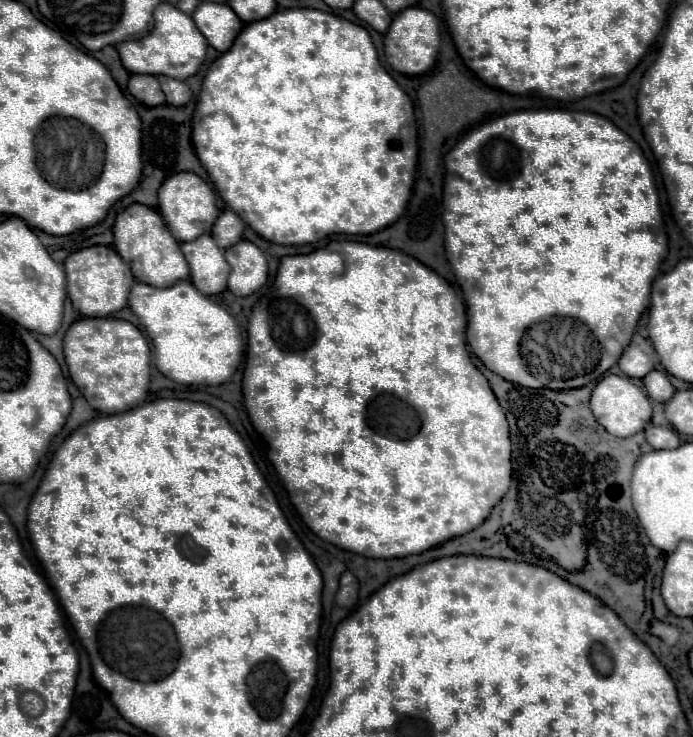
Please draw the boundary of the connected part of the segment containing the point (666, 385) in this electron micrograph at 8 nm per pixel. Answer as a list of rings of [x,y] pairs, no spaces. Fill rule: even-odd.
[[[659,370],[649,372],[649,376],[643,378],[643,384],[645,384],[647,394],[649,394],[655,402],[667,402],[667,400],[671,400],[673,394],[675,394],[675,388],[673,388],[673,384],[669,382],[667,374],[663,374],[663,372],[659,372]]]

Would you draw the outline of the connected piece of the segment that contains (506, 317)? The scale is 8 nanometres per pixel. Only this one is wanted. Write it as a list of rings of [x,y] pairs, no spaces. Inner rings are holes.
[[[561,108],[555,109],[536,109],[521,110],[494,118],[488,122],[482,123],[470,130],[453,148],[453,154],[449,152],[449,158],[445,156],[445,170],[449,168],[449,174],[445,178],[445,188],[443,188],[443,224],[445,224],[445,250],[447,250],[447,260],[453,266],[453,272],[457,276],[457,282],[463,290],[465,302],[467,302],[467,316],[469,316],[469,324],[467,324],[467,344],[471,348],[471,352],[491,370],[497,372],[501,378],[513,382],[513,384],[521,384],[525,388],[549,388],[549,390],[569,390],[569,388],[581,388],[589,382],[597,382],[613,364],[617,364],[621,352],[629,346],[631,336],[635,332],[637,320],[643,314],[643,310],[649,306],[649,296],[651,296],[651,284],[653,278],[659,270],[659,264],[663,262],[665,254],[667,254],[667,234],[665,234],[665,226],[663,226],[663,218],[661,210],[659,210],[659,198],[657,198],[657,190],[653,184],[653,176],[649,170],[649,164],[641,152],[641,148],[623,132],[619,130],[613,122],[609,122],[607,118],[593,114],[593,112],[572,111]],[[527,340],[535,342],[537,346],[527,346]]]

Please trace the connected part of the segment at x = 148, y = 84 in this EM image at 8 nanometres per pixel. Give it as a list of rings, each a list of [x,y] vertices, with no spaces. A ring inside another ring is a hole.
[[[133,74],[129,80],[127,90],[131,92],[131,96],[135,96],[139,102],[147,104],[147,106],[161,106],[165,104],[165,94],[157,82],[155,76],[149,74]]]

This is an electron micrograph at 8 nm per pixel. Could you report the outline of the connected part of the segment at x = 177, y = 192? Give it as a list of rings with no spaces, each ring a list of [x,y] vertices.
[[[179,172],[163,182],[159,188],[159,212],[179,242],[189,242],[197,236],[209,234],[219,216],[213,190],[193,172]]]

